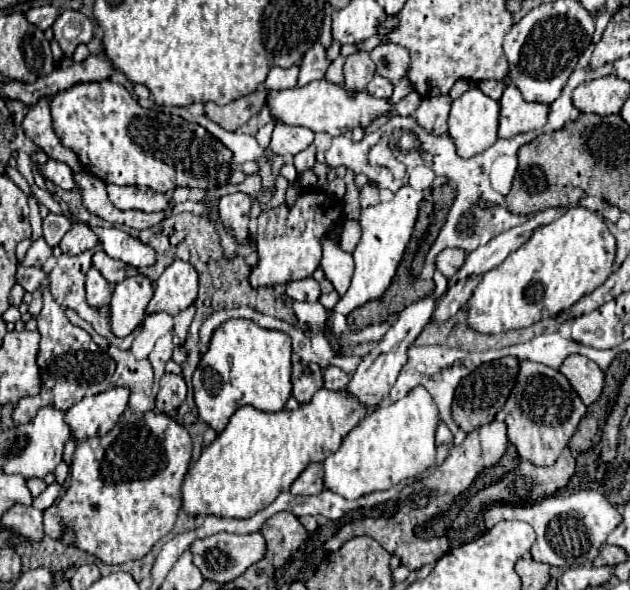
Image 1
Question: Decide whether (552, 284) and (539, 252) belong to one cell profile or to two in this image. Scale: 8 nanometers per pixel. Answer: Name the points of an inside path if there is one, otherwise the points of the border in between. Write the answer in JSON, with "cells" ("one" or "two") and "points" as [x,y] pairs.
{"cells":"one","points":[[555,281]]}

